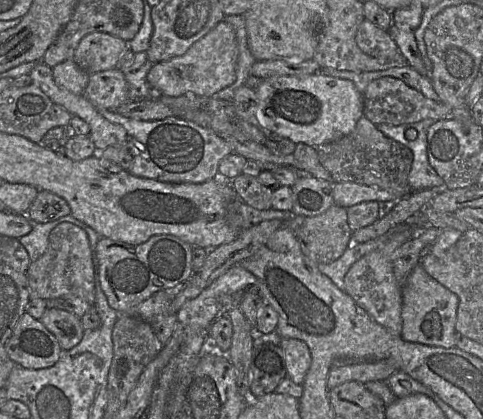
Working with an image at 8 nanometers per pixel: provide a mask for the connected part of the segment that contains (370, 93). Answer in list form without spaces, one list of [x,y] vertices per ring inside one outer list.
[[[382,77],[370,82],[363,97],[364,116],[375,125],[398,126],[420,122],[425,119],[442,120],[451,116],[450,109],[444,103],[425,97],[421,92],[397,78]]]

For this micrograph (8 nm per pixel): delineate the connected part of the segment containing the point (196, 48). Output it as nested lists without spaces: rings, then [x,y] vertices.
[[[224,20],[196,41],[183,55],[153,64],[147,81],[155,95],[212,97],[236,79],[238,45],[234,28]]]

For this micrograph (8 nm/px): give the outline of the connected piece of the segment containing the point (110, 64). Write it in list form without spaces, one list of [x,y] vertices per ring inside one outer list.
[[[104,32],[84,36],[74,53],[75,63],[88,74],[119,67],[119,60],[129,49],[128,42]]]

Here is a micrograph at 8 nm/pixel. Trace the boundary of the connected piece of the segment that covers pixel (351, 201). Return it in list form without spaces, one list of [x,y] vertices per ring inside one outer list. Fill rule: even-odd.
[[[353,182],[334,183],[333,196],[334,203],[344,208],[368,201],[385,202],[399,200],[399,197],[388,190]]]

